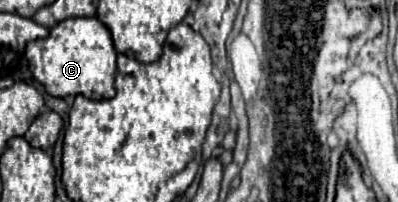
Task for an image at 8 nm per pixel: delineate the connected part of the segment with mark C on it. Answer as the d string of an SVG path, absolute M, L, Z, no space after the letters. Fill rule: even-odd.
M67 18L49 30L49 36L43 40L33 40L27 44L25 56L29 60L29 70L33 72L35 80L45 86L51 96L65 98L65 96L85 96L89 100L107 100L115 96L115 58L117 52L113 48L111 32L103 26L99 18Z

